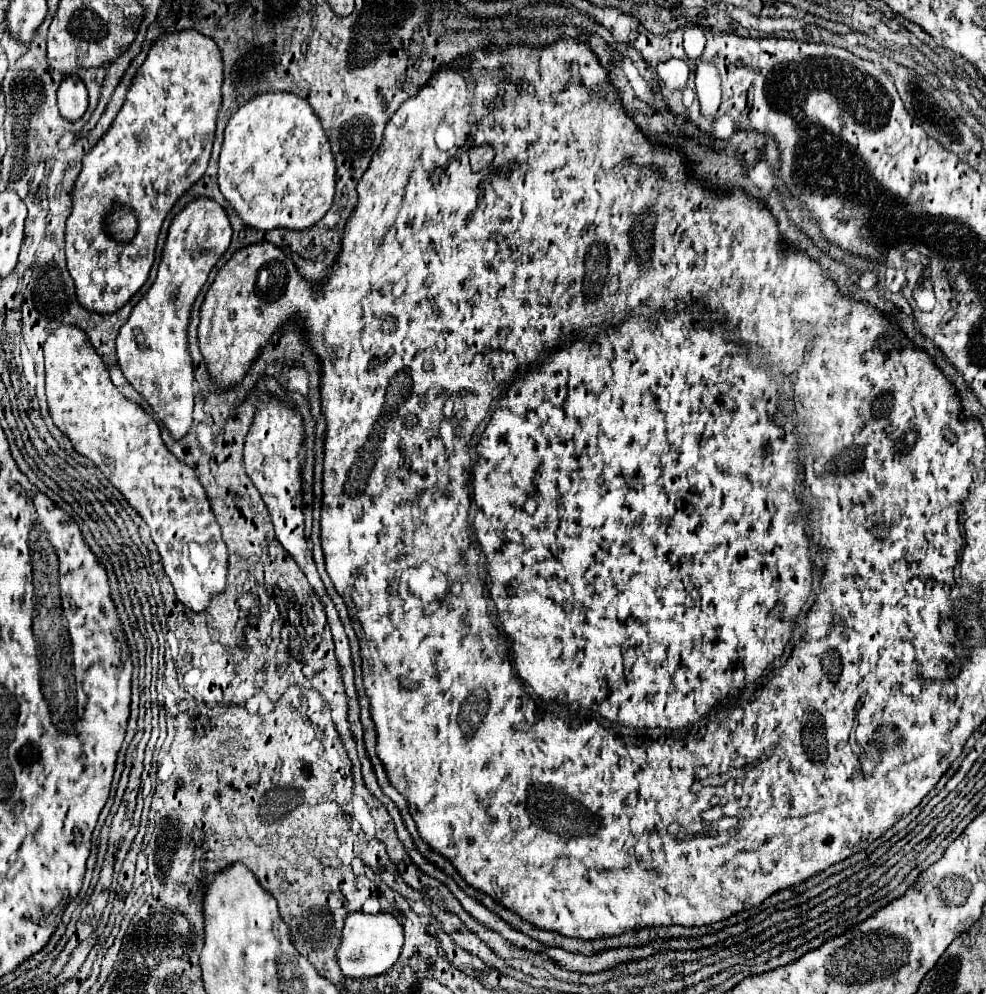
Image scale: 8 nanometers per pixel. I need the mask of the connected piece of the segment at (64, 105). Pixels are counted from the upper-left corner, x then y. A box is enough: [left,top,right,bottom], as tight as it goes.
[57,76,87,122]

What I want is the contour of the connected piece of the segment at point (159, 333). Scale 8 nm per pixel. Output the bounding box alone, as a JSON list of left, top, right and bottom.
[117,198,231,438]

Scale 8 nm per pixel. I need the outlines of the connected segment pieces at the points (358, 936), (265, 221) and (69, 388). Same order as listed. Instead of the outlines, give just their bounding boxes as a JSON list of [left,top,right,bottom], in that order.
[[337,912,405,978],[217,92,335,230],[45,326,227,612]]

